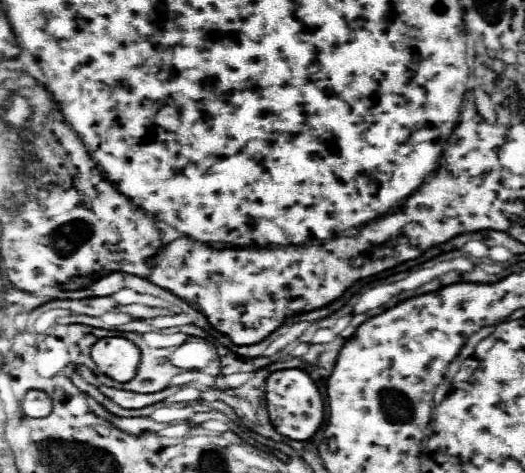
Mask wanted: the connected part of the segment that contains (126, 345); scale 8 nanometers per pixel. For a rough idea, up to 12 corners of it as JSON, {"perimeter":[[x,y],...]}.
{"perimeter":[[123,336],[91,348],[99,372],[117,382],[133,378],[141,352]]}

